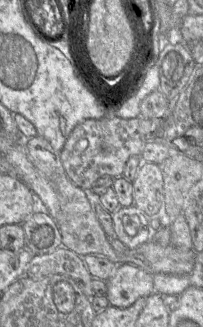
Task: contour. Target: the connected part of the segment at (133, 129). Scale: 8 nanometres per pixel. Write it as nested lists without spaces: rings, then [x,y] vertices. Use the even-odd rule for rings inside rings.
[[[104,116],[87,119],[78,124],[70,133],[60,159],[68,178],[89,193],[93,184],[103,176],[122,176],[126,162],[131,156],[140,156],[147,143],[160,142],[167,127],[167,117],[144,119],[136,117],[122,119]]]

